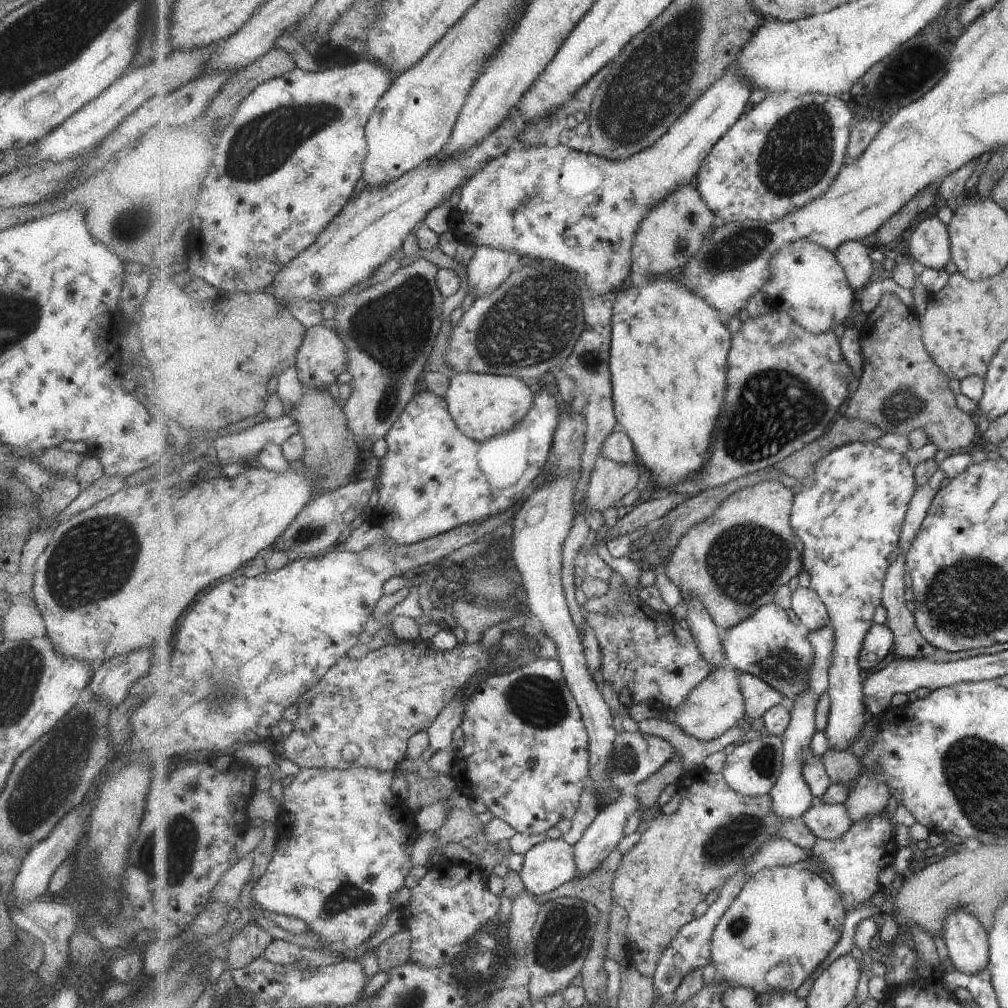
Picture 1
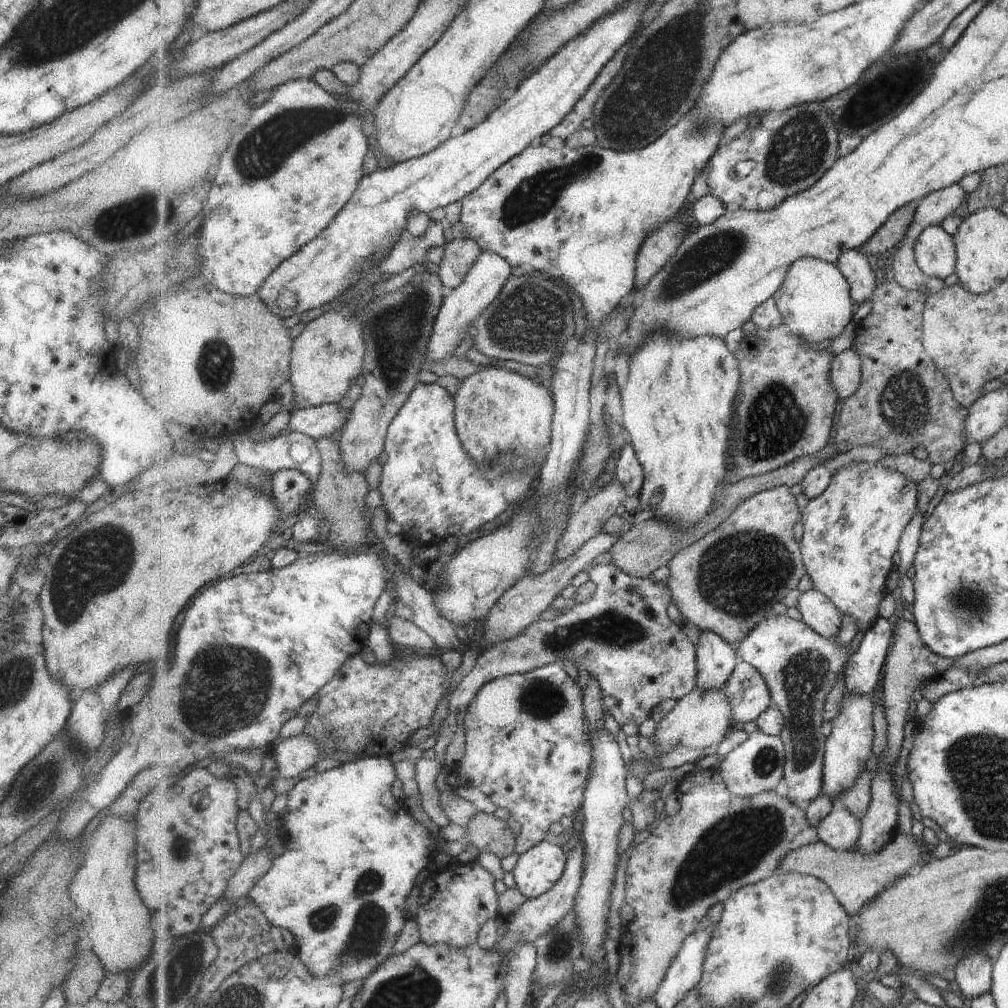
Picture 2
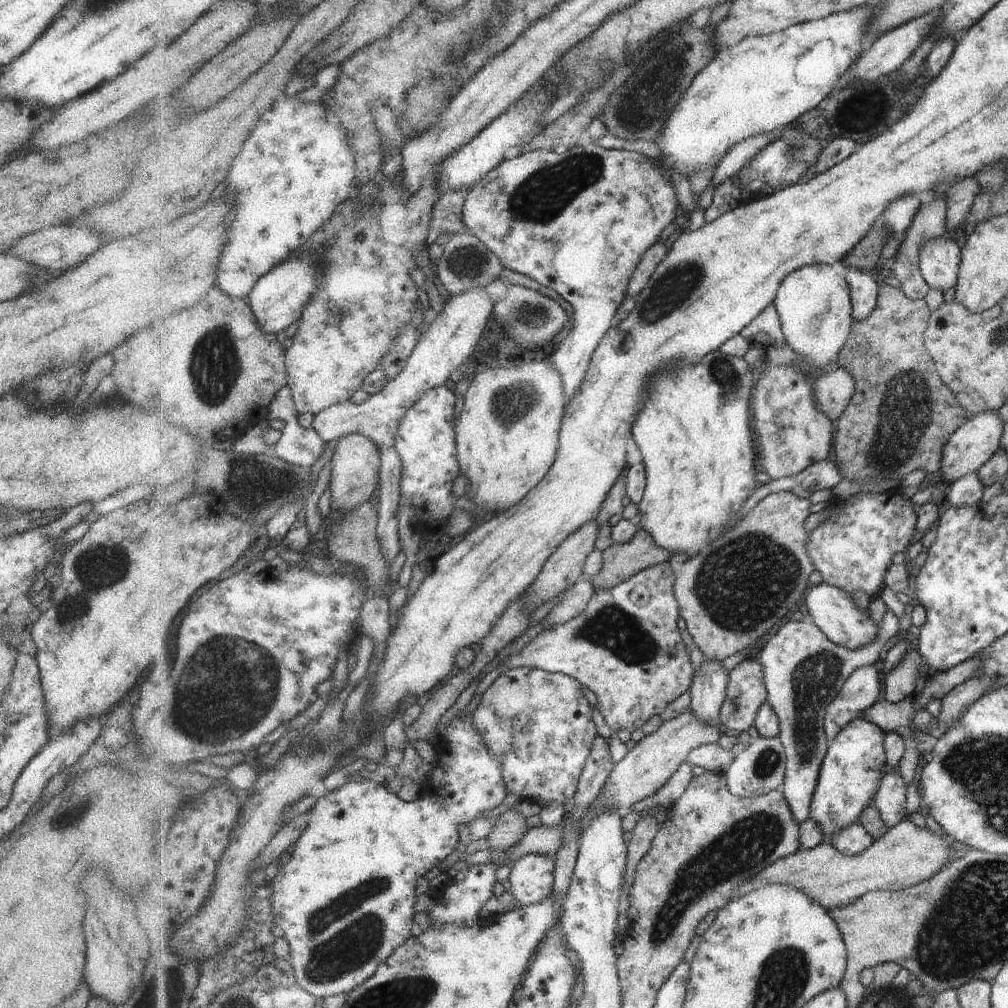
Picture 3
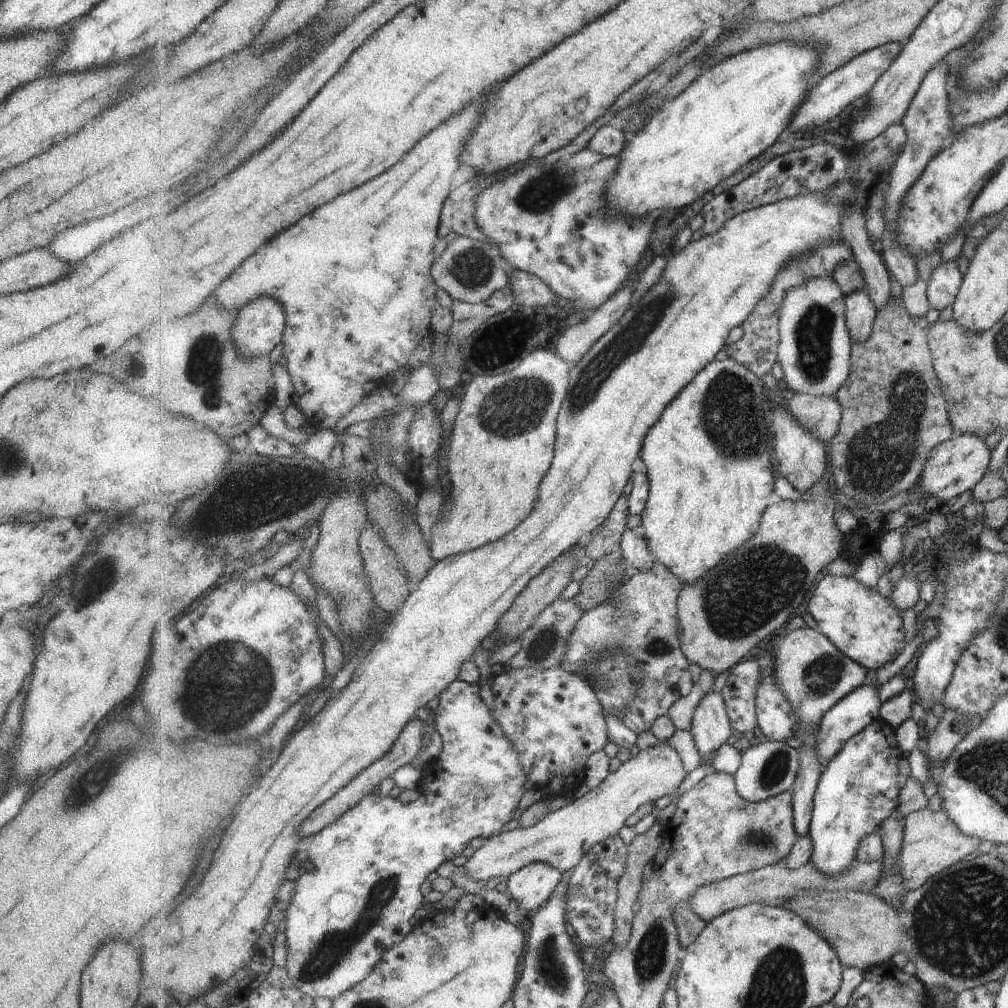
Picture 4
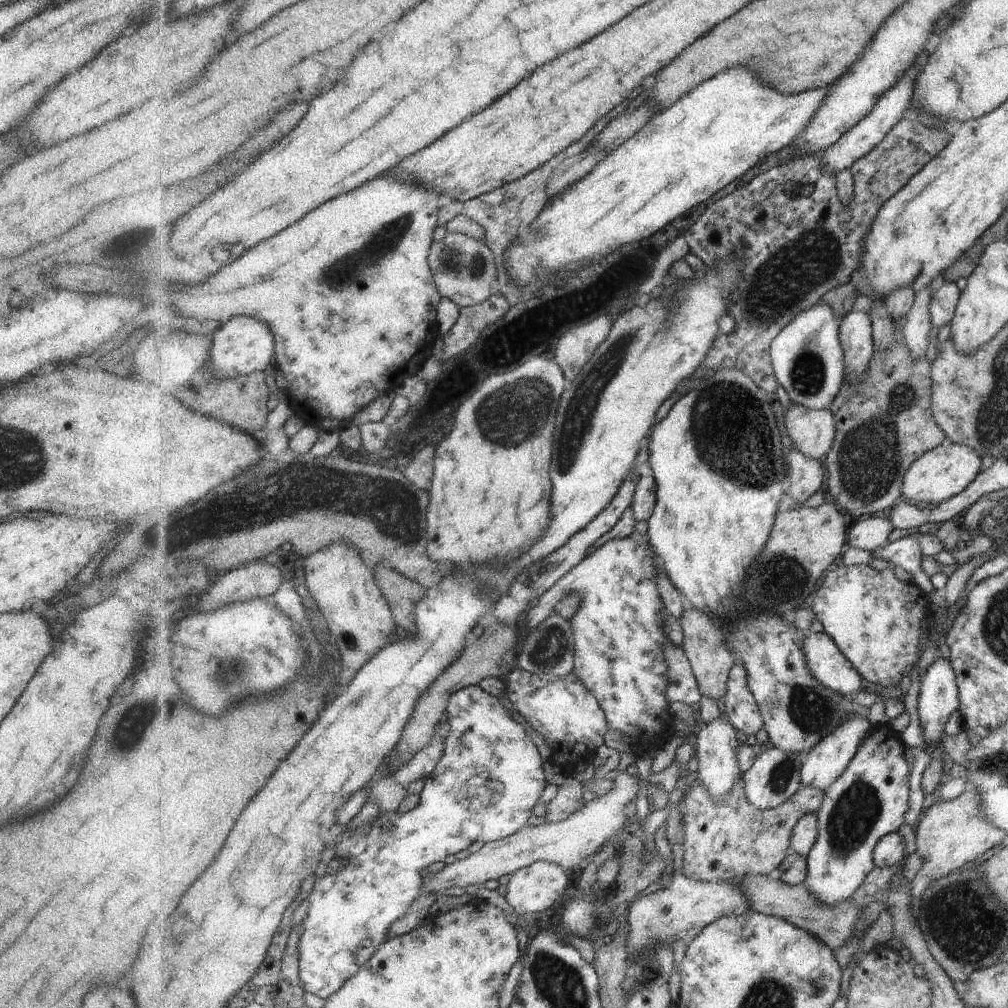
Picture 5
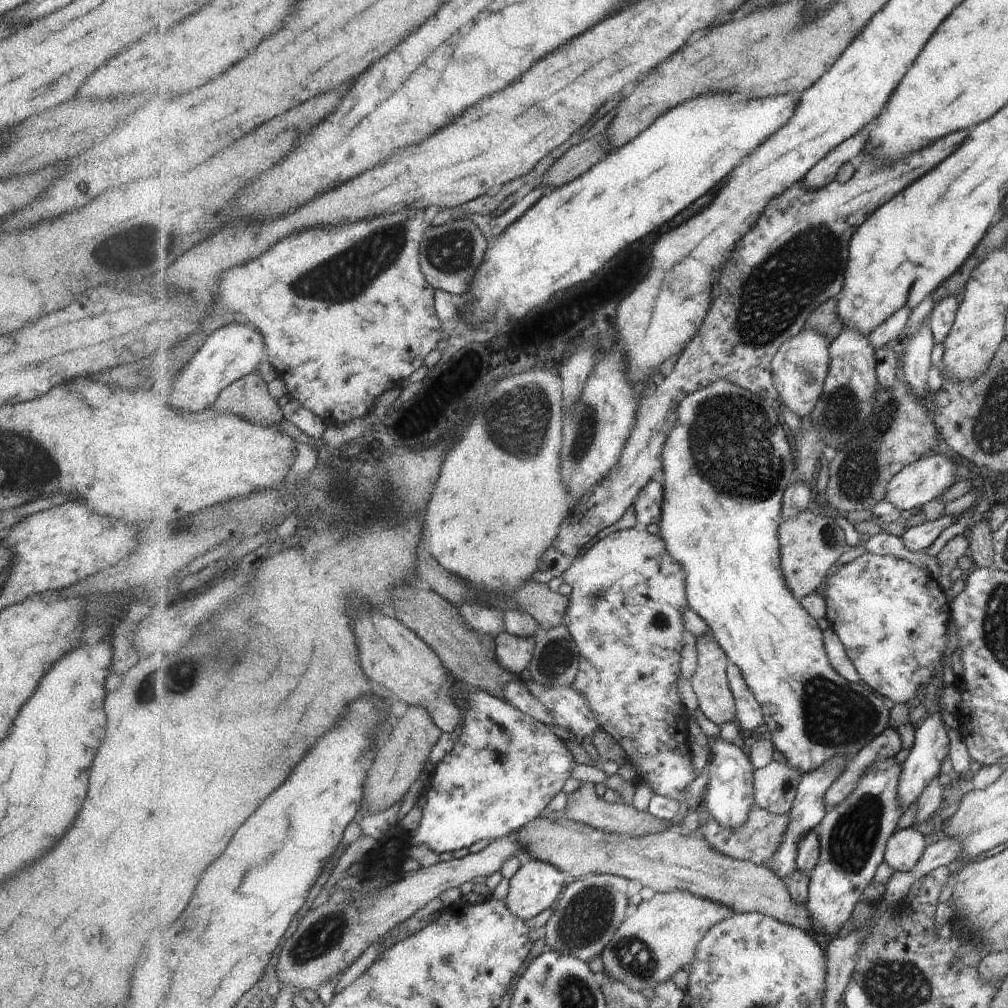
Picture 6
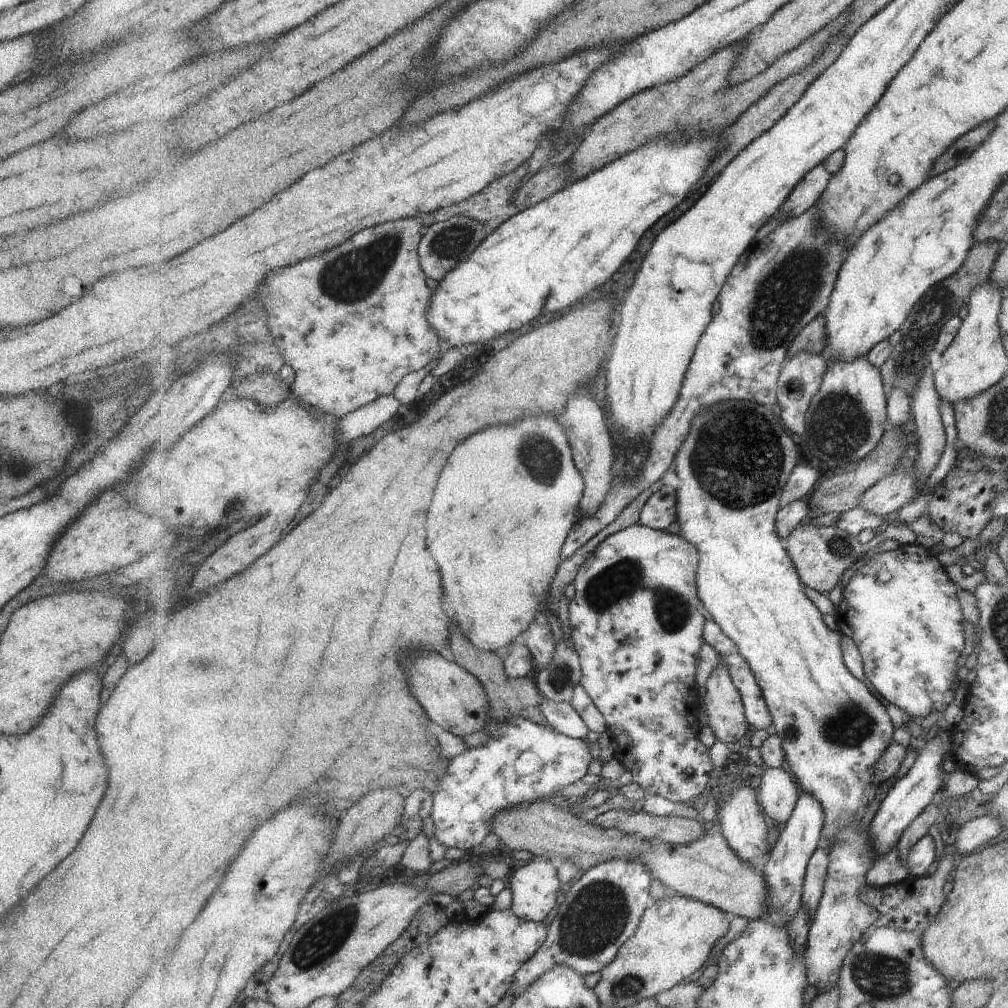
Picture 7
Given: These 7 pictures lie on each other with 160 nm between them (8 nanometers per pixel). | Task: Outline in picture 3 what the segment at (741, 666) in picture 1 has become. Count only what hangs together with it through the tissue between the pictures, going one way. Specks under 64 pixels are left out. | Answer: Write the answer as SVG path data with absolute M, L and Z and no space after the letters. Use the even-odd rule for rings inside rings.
M889 609L881 620L878 637L858 651L834 643L813 622L787 622L766 642L760 651L768 690L767 702L774 706L782 723L779 738L788 758L782 793L801 824L811 816L811 803L818 788L823 761L830 748L826 735L826 716L829 706L842 692L851 675L863 667L873 666L879 660L883 646L899 632L899 618Z

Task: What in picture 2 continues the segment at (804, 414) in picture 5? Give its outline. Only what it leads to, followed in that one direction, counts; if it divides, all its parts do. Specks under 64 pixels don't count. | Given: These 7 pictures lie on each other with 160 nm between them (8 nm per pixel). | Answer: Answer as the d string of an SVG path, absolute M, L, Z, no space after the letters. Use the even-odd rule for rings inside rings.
M852 349L835 356L830 368L830 381L841 400L851 398L862 383L862 360Z

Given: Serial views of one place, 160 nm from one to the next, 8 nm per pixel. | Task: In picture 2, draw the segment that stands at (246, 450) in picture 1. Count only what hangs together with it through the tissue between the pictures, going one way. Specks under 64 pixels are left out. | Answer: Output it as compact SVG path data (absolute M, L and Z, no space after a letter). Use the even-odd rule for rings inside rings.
M329 403L308 409L293 411L289 429L320 441L337 430L345 430L350 421L351 407L348 403Z

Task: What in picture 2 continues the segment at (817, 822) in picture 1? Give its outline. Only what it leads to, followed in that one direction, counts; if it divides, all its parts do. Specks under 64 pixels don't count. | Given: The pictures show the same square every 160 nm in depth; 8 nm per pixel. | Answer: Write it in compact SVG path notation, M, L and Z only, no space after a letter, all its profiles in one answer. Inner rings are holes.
M838 806L824 818L819 826L818 837L831 848L838 851L848 851L858 844L862 833L862 820L849 809Z

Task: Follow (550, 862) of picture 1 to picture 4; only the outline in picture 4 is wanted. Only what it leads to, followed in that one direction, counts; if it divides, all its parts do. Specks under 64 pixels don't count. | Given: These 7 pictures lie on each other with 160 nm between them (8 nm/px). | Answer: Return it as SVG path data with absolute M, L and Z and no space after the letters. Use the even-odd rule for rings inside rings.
M533 863L509 877L507 896L523 909L536 912L549 902L562 882L563 872L550 864Z

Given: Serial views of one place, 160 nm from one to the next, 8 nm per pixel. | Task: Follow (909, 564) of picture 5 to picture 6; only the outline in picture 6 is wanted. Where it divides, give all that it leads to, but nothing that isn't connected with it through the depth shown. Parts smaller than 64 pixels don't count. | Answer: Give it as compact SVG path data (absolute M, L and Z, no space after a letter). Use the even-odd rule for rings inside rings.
M968 509L961 513L956 513L954 516L943 515L934 521L925 521L916 527L907 529L902 536L904 546L911 551L924 551L927 546L931 546L939 534L952 524L955 524L957 519Z

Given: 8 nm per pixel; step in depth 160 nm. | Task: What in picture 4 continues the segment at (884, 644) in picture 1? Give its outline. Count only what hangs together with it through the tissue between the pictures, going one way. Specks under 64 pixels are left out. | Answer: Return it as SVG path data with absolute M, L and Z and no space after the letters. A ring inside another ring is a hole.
M865 684L824 714L816 734L816 753L824 767L841 752L848 740L863 732L872 722L875 722L875 719L880 718L882 705L879 702L877 688Z

